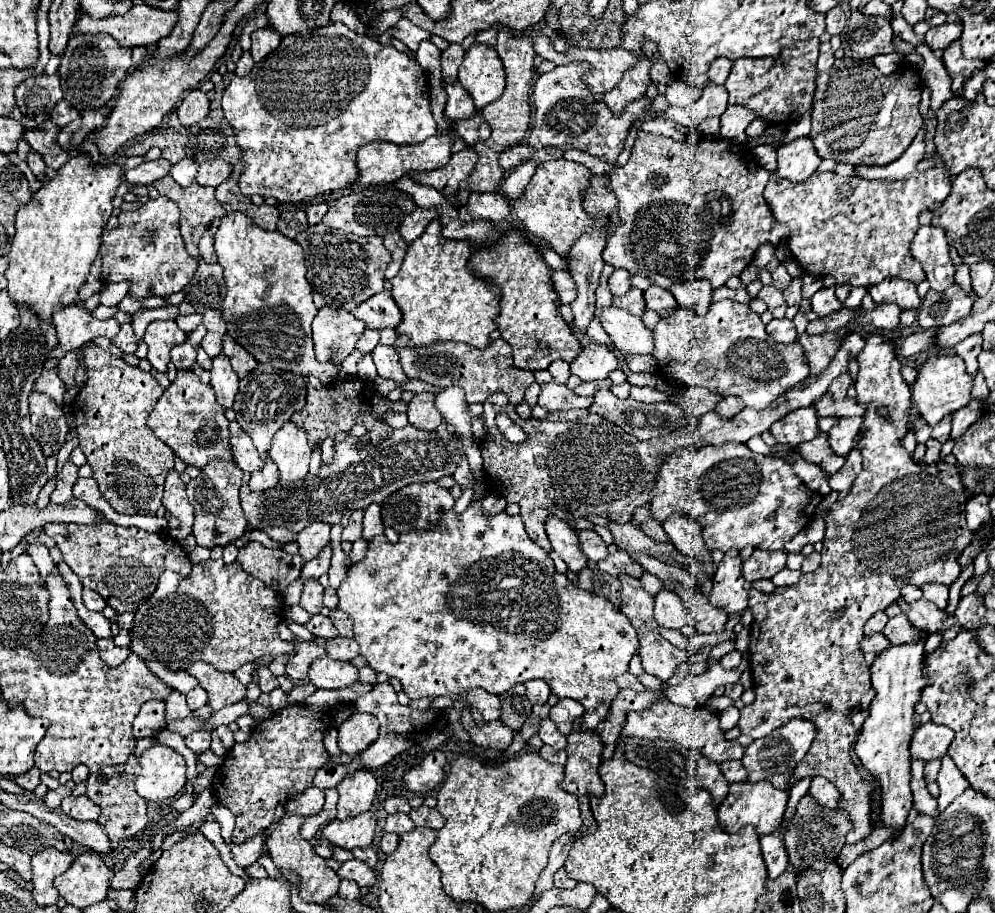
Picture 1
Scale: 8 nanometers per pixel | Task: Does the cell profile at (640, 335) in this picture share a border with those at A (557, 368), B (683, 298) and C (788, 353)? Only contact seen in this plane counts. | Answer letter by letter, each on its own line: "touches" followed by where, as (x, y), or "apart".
A: apart
B: apart
C: touches (653, 341)

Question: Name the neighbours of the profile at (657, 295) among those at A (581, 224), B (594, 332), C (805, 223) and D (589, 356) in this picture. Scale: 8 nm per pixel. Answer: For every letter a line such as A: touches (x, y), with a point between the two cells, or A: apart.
A: apart
B: apart
C: apart
D: apart

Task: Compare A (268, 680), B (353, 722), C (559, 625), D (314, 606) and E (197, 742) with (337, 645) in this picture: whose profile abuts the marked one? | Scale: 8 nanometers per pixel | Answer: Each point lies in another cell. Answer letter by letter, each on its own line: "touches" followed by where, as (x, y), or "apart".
A: apart
B: apart
C: touches (357, 643)
D: apart
E: apart

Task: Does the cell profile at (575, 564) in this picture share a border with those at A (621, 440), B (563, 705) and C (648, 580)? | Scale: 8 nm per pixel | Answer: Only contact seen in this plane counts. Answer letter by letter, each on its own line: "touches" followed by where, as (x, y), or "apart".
A: touches (547, 534)
B: apart
C: apart

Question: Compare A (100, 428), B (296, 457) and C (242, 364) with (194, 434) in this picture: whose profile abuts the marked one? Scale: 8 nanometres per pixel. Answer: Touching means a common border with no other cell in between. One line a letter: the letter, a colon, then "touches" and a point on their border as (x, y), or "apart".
A: touches (152, 429)
B: apart
C: apart

